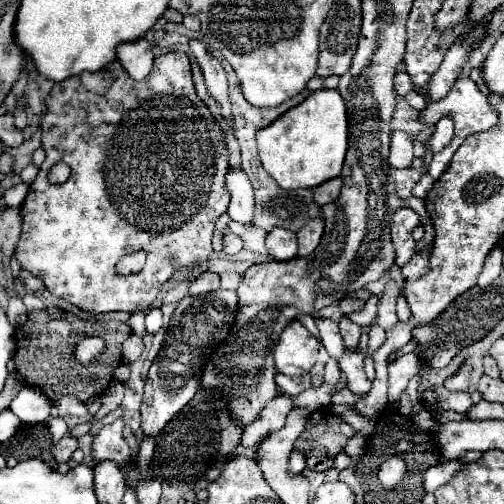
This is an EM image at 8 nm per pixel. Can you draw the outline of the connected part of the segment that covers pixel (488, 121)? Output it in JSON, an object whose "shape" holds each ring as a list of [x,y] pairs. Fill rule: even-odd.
{"shape":[[[466,77],[456,81],[448,97],[436,103],[428,103],[422,113],[422,119],[430,123],[436,123],[440,117],[450,117],[454,121],[452,143],[456,143],[456,149],[470,133],[494,127],[498,121],[496,109],[480,93],[476,83]]]}

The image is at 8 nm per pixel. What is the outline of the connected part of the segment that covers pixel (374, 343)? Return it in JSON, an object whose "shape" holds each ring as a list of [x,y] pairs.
{"shape":[[[372,323],[368,329],[368,353],[372,355],[384,341],[386,341],[386,331],[380,325]]]}

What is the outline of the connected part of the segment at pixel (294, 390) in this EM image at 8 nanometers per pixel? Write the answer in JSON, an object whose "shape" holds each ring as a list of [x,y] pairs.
{"shape":[[[276,375],[276,385],[280,387],[282,393],[286,395],[300,395],[302,391],[310,389],[312,383],[310,383],[310,375],[302,375],[302,377],[286,377],[286,375]]]}

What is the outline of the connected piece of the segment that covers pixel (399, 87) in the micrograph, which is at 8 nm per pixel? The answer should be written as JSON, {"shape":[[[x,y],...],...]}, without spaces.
{"shape":[[[400,71],[400,73],[396,73],[396,77],[394,77],[394,83],[396,83],[396,91],[398,91],[398,95],[400,95],[400,97],[406,97],[408,93],[416,91],[416,87],[412,85],[412,81],[410,81],[410,75],[408,75],[406,71]]]}

